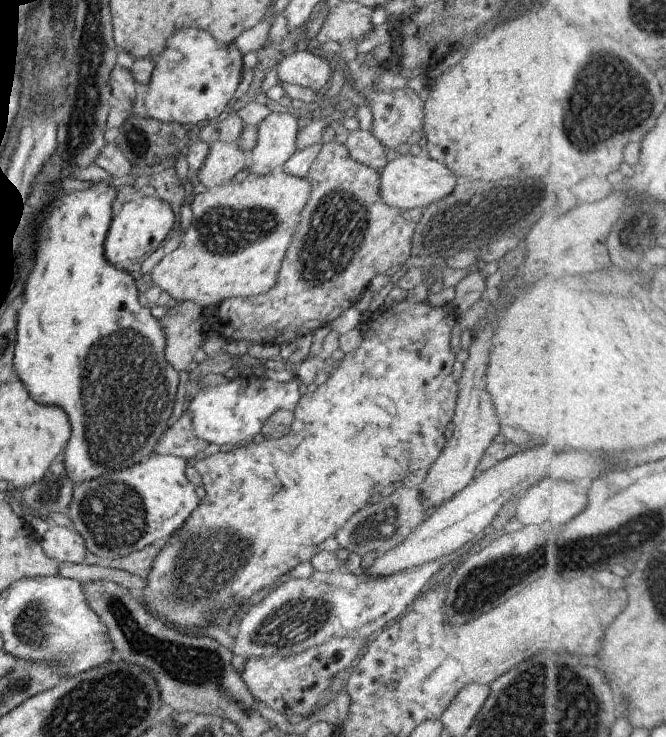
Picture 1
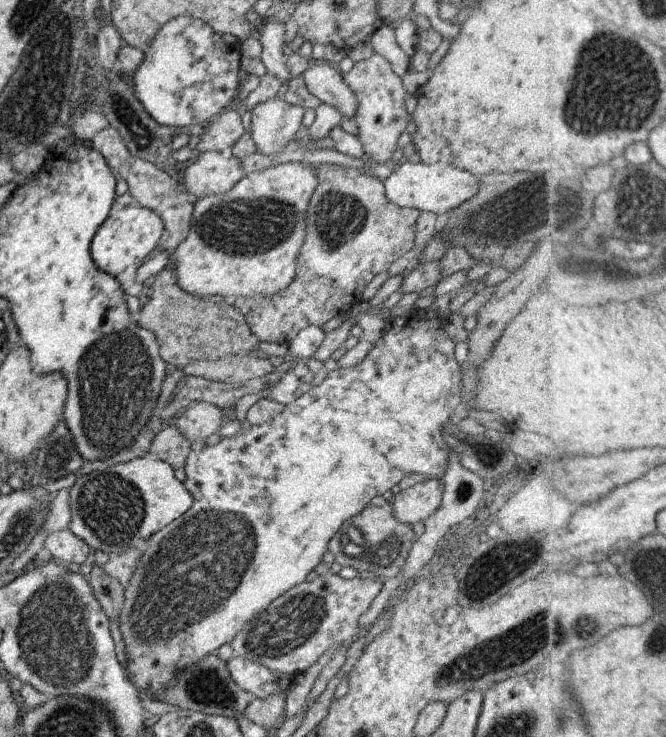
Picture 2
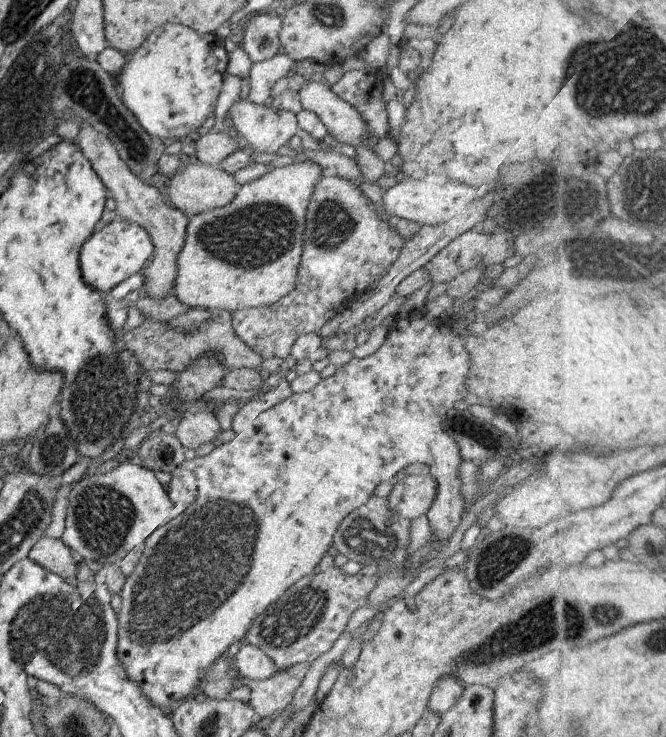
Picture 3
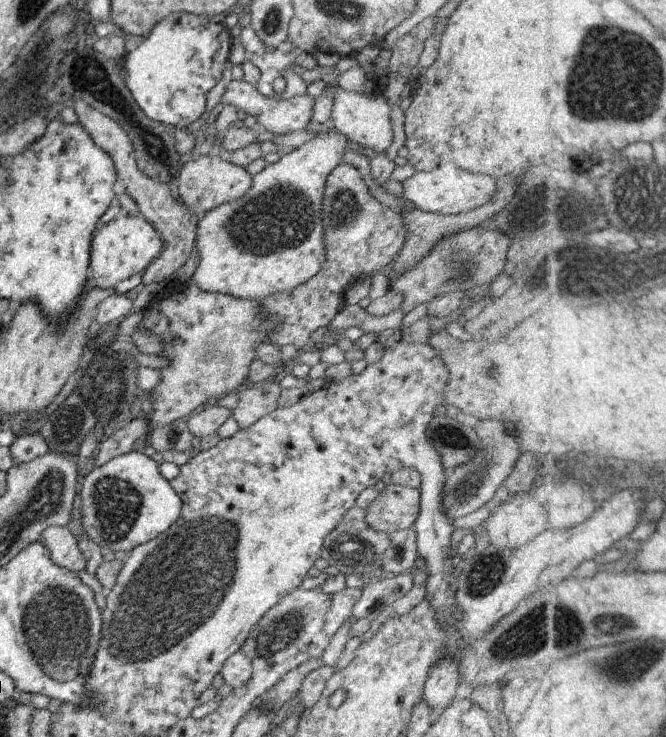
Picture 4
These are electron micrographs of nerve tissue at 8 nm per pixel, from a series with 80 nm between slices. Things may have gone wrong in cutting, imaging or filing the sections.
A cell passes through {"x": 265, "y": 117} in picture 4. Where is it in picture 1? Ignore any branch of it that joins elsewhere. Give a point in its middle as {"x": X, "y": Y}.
{"x": 276, "y": 136}

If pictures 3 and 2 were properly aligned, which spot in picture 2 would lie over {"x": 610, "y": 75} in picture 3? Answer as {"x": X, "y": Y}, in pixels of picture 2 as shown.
{"x": 600, "y": 86}

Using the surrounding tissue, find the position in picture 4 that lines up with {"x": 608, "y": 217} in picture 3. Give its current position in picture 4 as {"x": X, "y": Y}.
{"x": 598, "y": 228}

